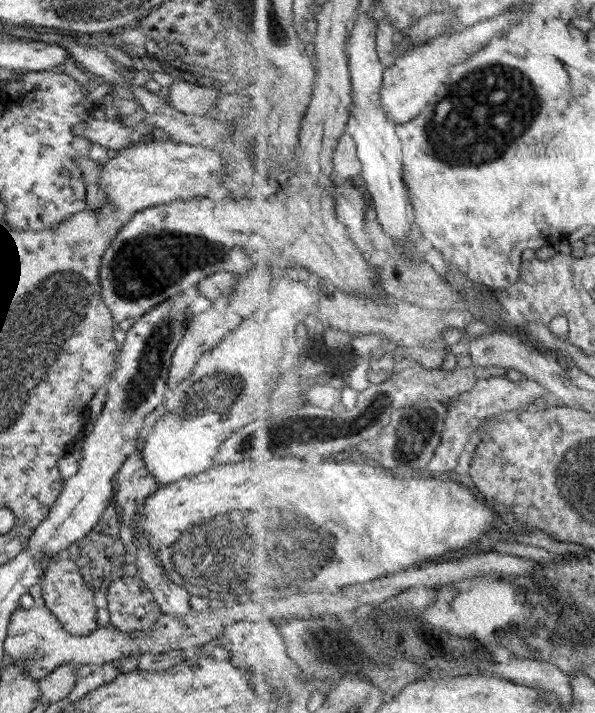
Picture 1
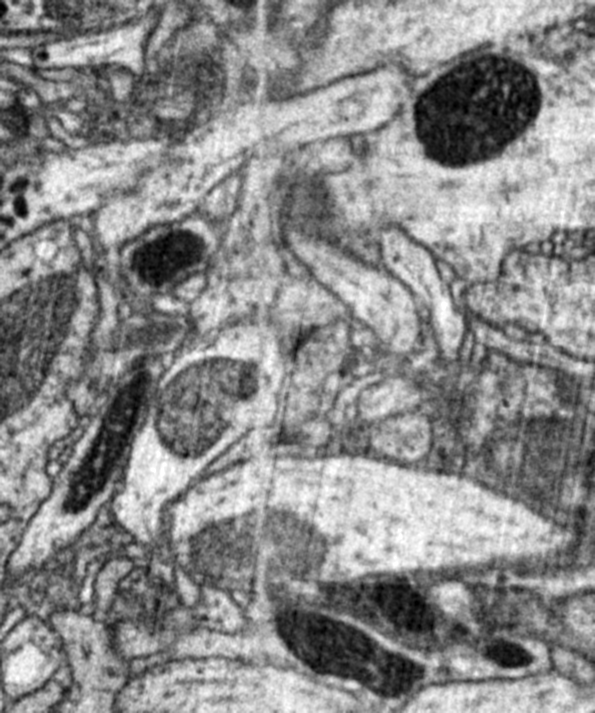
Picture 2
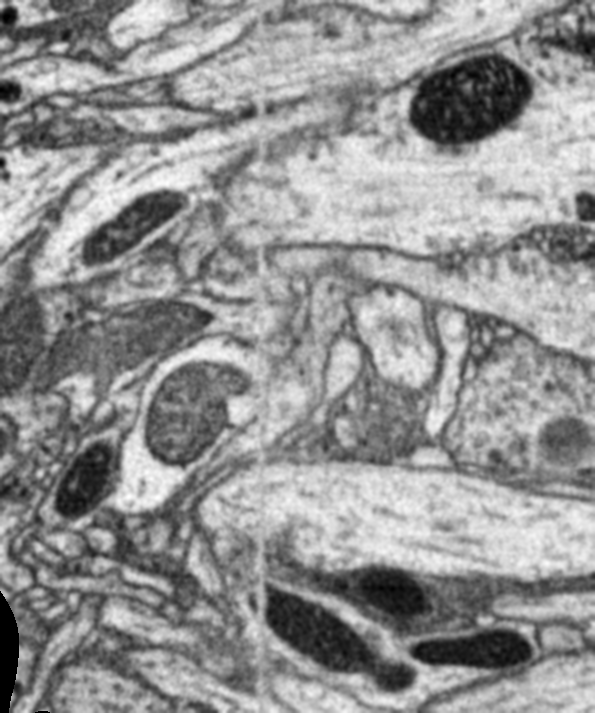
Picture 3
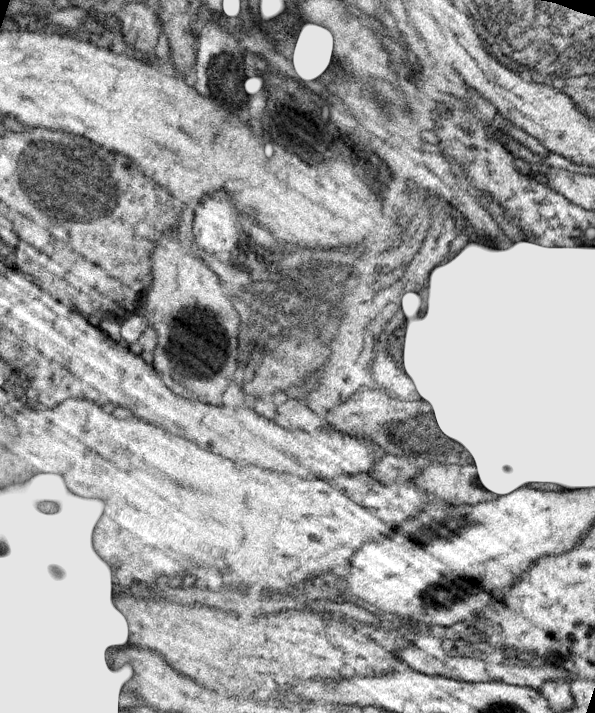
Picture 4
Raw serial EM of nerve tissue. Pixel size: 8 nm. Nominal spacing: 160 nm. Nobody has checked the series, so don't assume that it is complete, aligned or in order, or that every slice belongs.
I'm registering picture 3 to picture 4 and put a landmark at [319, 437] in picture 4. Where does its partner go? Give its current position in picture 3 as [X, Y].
[251, 287]

